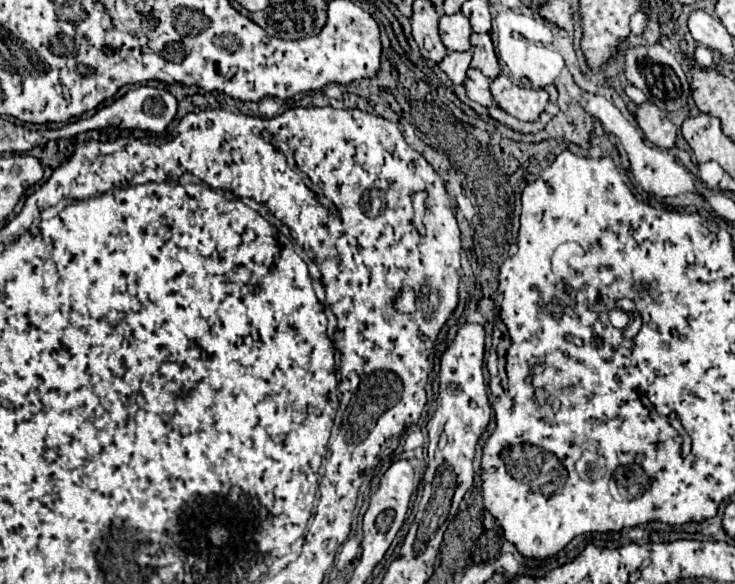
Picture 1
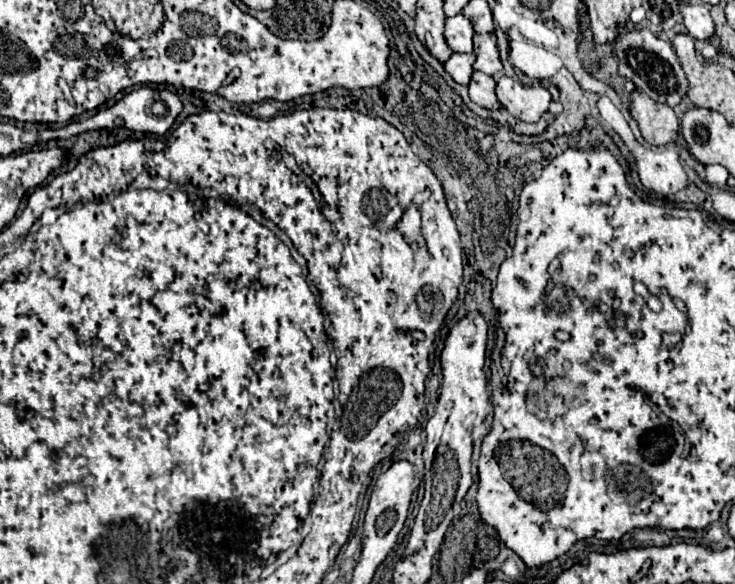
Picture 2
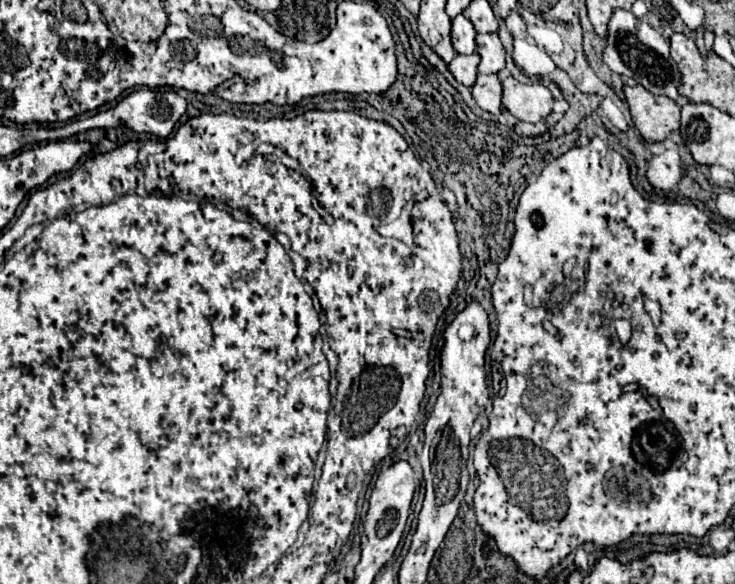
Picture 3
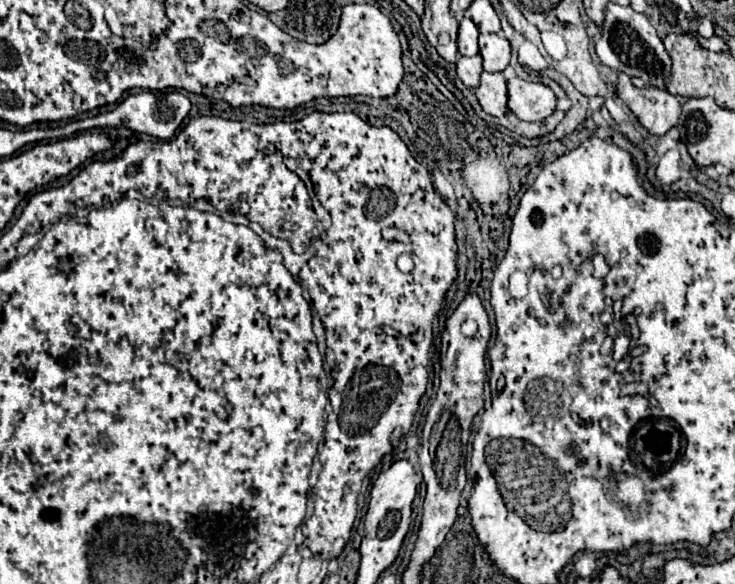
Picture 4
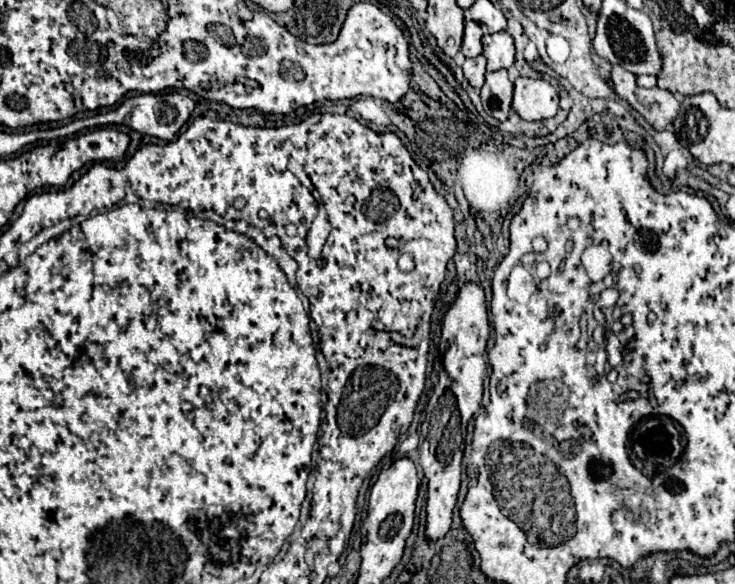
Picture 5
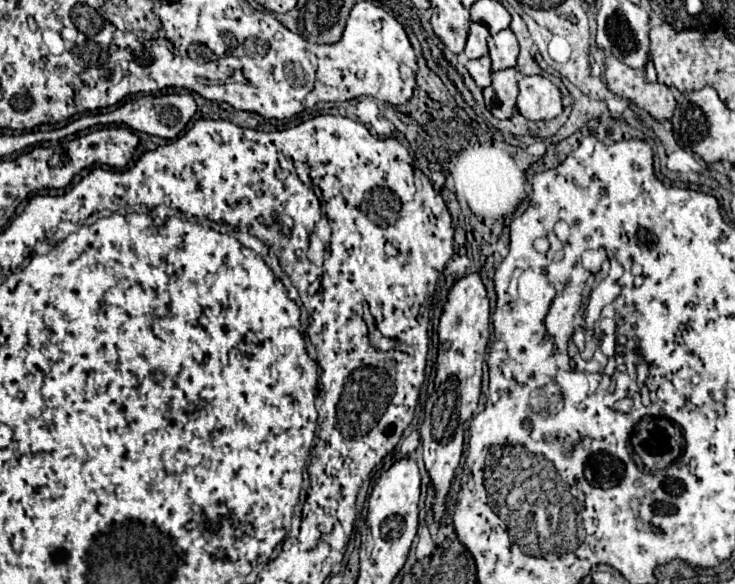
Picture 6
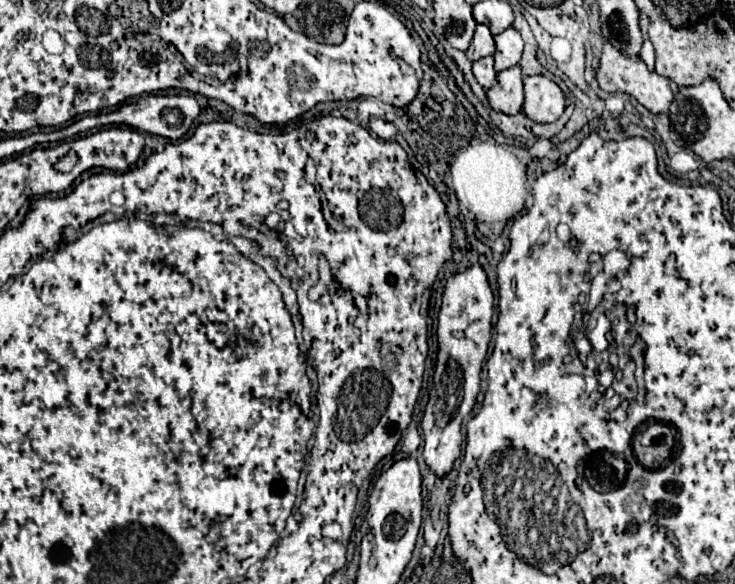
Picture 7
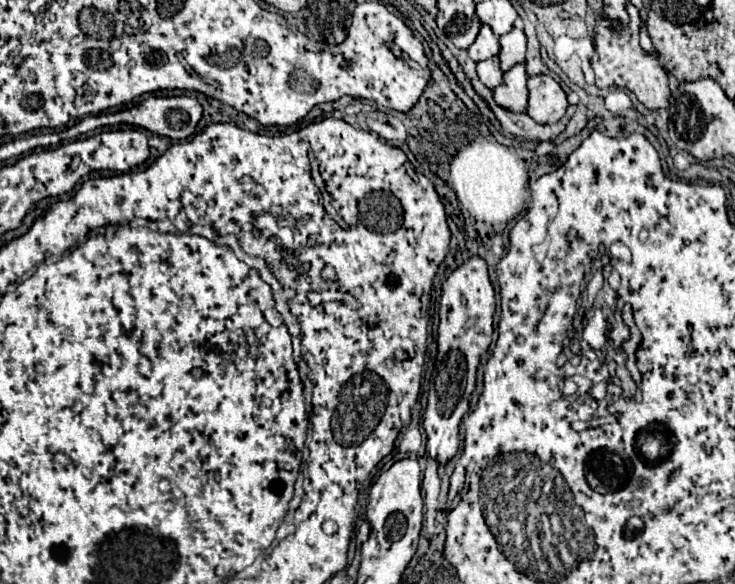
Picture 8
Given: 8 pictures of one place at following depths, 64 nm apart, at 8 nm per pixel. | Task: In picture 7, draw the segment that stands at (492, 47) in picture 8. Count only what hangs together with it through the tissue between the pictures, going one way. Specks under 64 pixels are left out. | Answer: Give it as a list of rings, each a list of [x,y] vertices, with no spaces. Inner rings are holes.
[[[478,24],[476,26],[476,32],[474,32],[474,38],[466,50],[466,56],[470,60],[480,60],[484,56],[490,56],[494,52],[494,36],[490,34],[488,26],[486,24]]]

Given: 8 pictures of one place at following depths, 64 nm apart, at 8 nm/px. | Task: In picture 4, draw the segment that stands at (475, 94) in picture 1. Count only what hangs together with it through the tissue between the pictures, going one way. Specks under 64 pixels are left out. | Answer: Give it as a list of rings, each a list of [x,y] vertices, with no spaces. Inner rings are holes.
[[[482,72],[480,86],[476,88],[476,98],[486,114],[492,116],[504,116],[506,114],[506,102],[508,102],[508,90],[506,80],[502,72]]]

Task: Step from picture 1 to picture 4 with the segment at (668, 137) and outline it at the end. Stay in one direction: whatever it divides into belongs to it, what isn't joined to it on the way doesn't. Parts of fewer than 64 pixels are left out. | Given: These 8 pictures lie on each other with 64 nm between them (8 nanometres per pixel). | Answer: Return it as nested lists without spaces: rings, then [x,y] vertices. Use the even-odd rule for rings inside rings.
[[[618,74],[618,96],[634,112],[642,128],[654,136],[666,134],[678,124],[680,102],[666,90],[636,88],[626,74]]]

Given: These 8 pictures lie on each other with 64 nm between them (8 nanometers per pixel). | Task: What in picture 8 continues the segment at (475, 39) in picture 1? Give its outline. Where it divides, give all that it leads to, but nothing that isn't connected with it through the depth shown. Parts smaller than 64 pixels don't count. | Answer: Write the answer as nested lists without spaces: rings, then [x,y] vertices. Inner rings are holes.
[[[512,28],[508,34],[500,36],[500,68],[506,72],[510,70],[514,64],[524,62],[524,54],[526,54],[526,36],[520,28]]]

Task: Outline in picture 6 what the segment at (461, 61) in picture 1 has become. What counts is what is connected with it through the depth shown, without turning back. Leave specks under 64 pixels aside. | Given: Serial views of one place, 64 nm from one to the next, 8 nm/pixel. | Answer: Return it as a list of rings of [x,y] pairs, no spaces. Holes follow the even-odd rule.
[[[482,56],[482,58],[476,58],[476,60],[468,60],[466,62],[466,70],[468,70],[468,74],[474,78],[474,82],[480,88],[486,88],[490,84],[490,58],[488,56]]]

